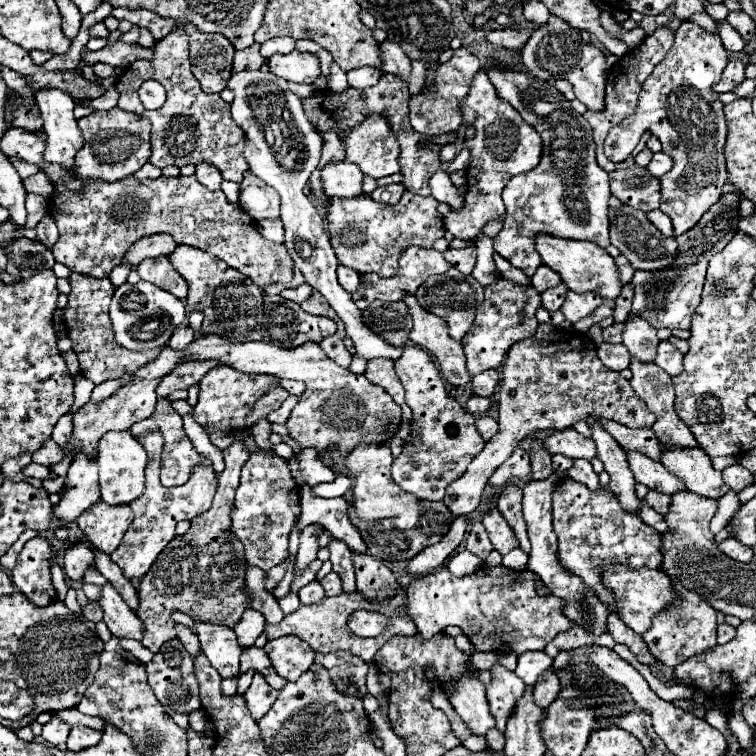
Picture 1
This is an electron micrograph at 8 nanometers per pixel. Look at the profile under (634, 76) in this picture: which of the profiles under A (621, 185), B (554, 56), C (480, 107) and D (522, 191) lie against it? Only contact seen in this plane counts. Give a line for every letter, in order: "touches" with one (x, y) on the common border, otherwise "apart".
A: touches (622, 169)
B: touches (604, 95)
C: apart
D: touches (595, 145)

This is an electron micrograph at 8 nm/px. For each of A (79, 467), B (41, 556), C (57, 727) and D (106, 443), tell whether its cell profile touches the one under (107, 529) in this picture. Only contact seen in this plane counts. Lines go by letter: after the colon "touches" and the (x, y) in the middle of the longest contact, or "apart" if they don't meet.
A: touches (87, 508)
B: apart
C: apart
D: touches (115, 504)

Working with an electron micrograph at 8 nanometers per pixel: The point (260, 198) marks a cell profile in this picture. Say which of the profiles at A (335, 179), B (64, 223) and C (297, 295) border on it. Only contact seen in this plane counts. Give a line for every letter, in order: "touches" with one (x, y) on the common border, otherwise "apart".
A: apart
B: touches (247, 213)
C: apart

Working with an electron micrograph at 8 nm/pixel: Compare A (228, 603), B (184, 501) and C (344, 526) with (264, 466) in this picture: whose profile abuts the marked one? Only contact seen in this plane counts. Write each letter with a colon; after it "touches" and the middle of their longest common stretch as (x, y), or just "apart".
A: touches (232, 511)
B: apart
C: touches (298, 501)

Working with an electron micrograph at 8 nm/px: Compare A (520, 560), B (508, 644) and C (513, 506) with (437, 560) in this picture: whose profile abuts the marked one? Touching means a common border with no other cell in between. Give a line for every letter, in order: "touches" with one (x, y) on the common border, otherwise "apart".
A: apart
B: touches (430, 571)
C: apart

